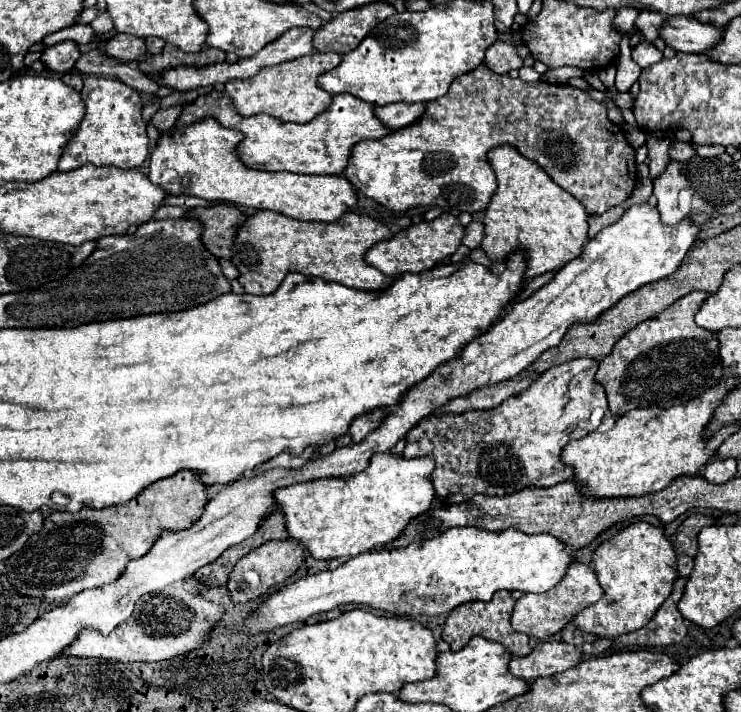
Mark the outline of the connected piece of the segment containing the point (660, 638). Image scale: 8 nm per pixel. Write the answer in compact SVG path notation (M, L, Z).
M680 577L674 583L672 595L662 603L650 623L634 633L626 633L618 637L618 649L624 647L666 647L672 643L680 643L686 637L686 621L678 611L678 601L684 593L688 577Z

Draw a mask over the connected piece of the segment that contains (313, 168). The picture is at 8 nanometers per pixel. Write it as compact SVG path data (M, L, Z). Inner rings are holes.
M210 91L206 97L198 97L194 103L188 103L184 107L182 115L176 121L176 127L190 125L210 115L216 117L220 125L238 129L246 135L246 139L238 147L238 155L248 167L262 171L342 175L348 165L352 147L358 141L382 139L388 133L392 133L386 125L382 125L382 121L378 121L374 105L368 105L368 101L360 101L350 93L334 95L332 105L324 113L320 113L306 125L298 125L298 123L280 123L280 119L274 119L264 113L254 117L242 117L240 113L234 111L232 99L224 91Z

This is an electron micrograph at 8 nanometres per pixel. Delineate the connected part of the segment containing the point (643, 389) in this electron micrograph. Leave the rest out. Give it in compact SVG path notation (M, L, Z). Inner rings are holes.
M692 291L688 297L678 299L674 305L670 305L666 311L662 311L658 317L652 321L644 321L638 327L634 327L630 333L626 333L612 353L604 357L604 361L598 367L596 381L604 385L608 403L612 413L626 413L632 409L644 409L644 407L674 407L682 405L700 393L712 389L716 381L722 377L722 361L720 361L720 343L716 341L716 333L702 329L694 323L694 315L702 307L704 299L710 293L704 291Z

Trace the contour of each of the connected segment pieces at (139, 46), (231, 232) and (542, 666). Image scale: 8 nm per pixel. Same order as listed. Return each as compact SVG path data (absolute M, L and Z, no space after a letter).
M118 33L116 37L112 37L110 41L104 43L104 51L110 57L130 63L130 61L138 61L146 53L146 43L144 43L144 39Z
M216 203L206 209L192 209L188 217L196 217L204 223L202 243L208 247L210 253L224 259L232 257L232 243L238 233L238 225L248 219L248 215L244 215L238 207L228 203Z
M544 641L530 655L514 657L510 661L510 671L516 677L526 677L526 681L558 675L582 661L582 651L564 641Z

